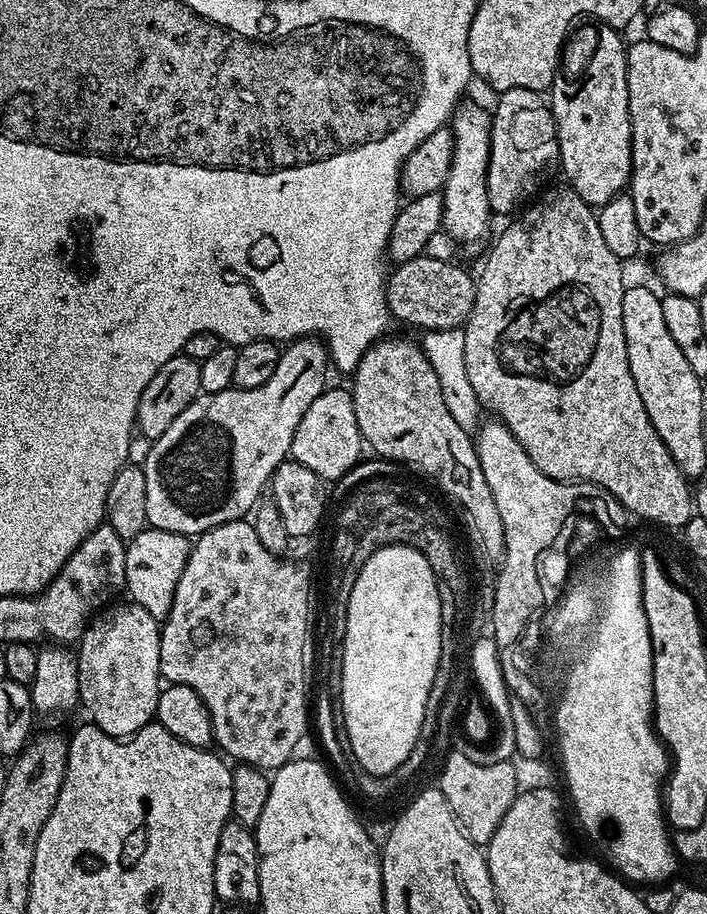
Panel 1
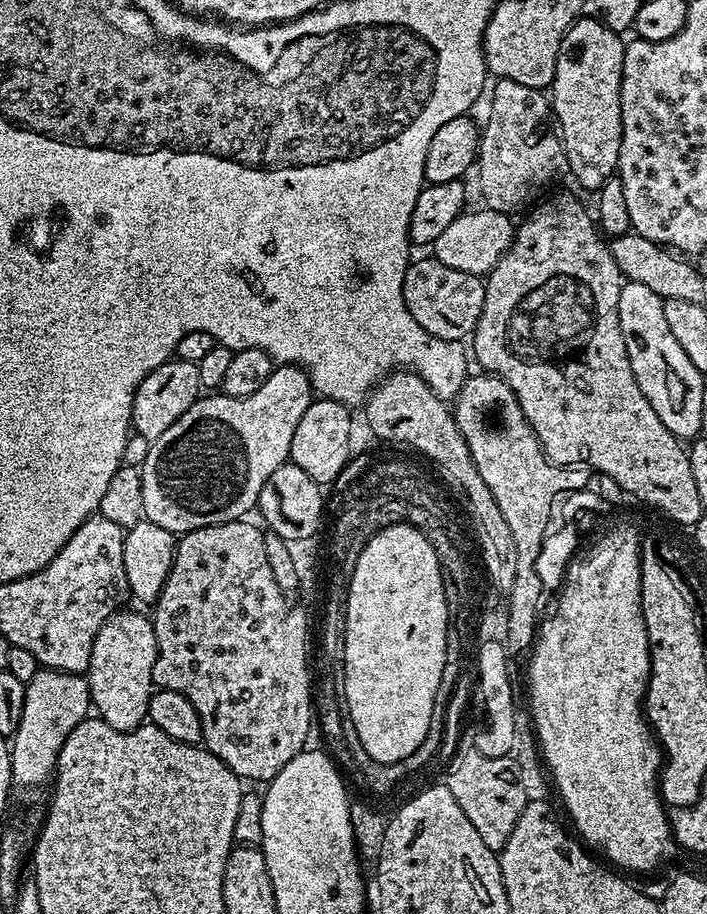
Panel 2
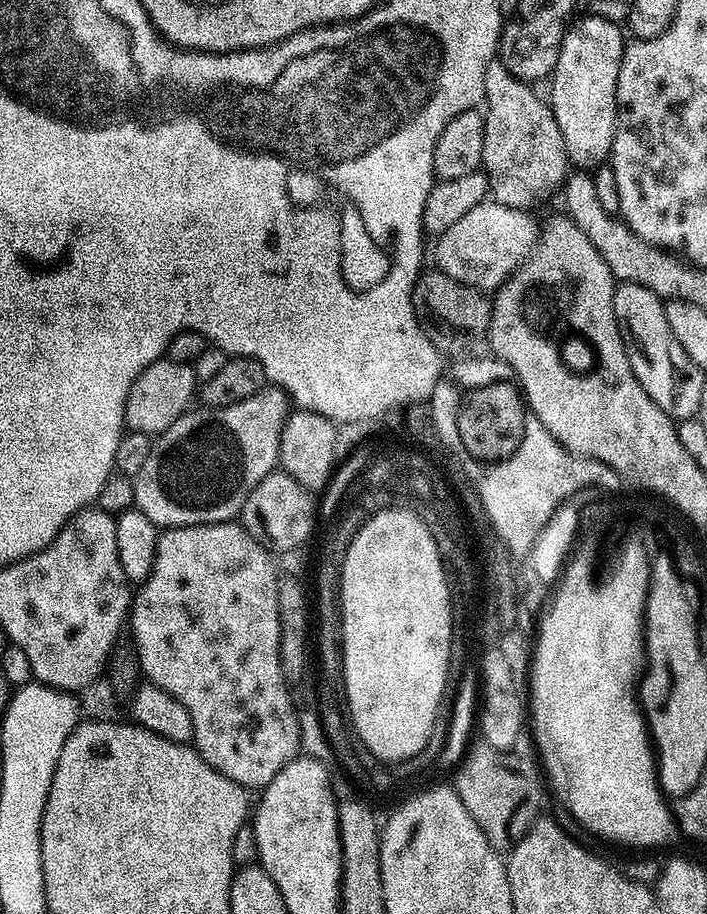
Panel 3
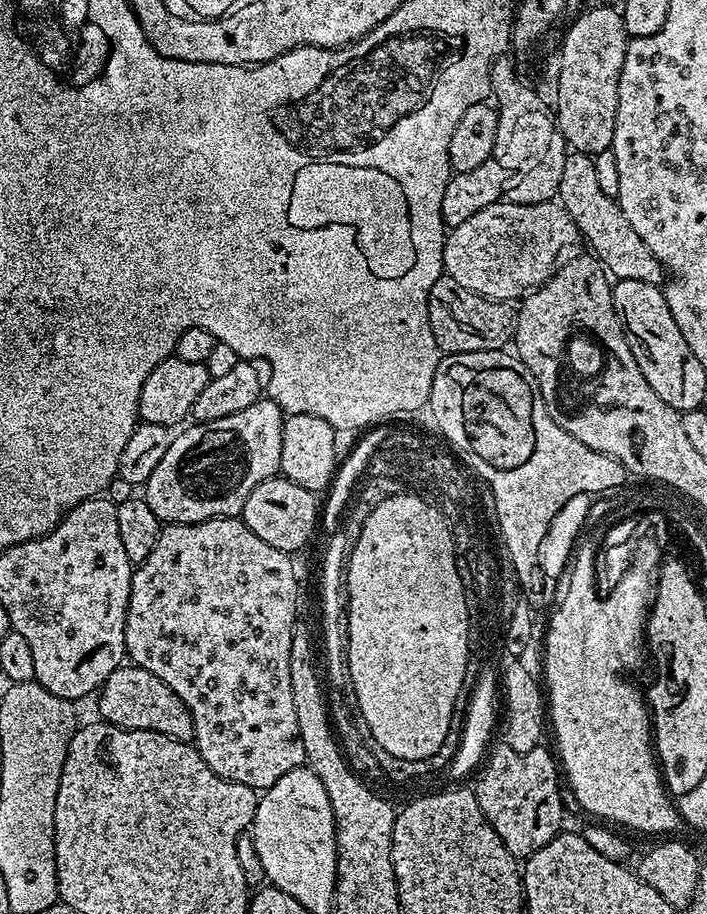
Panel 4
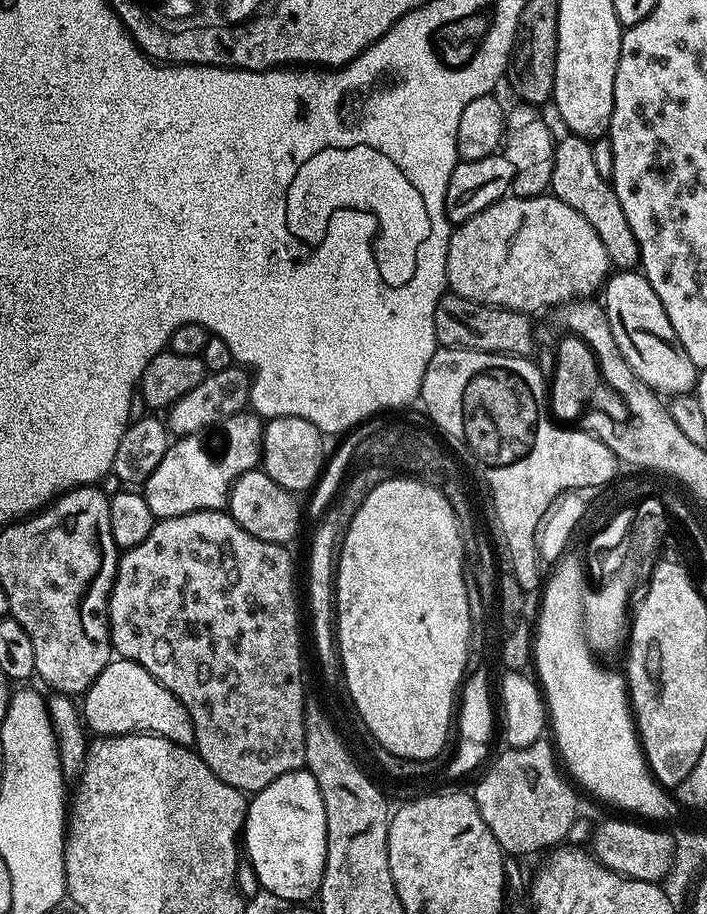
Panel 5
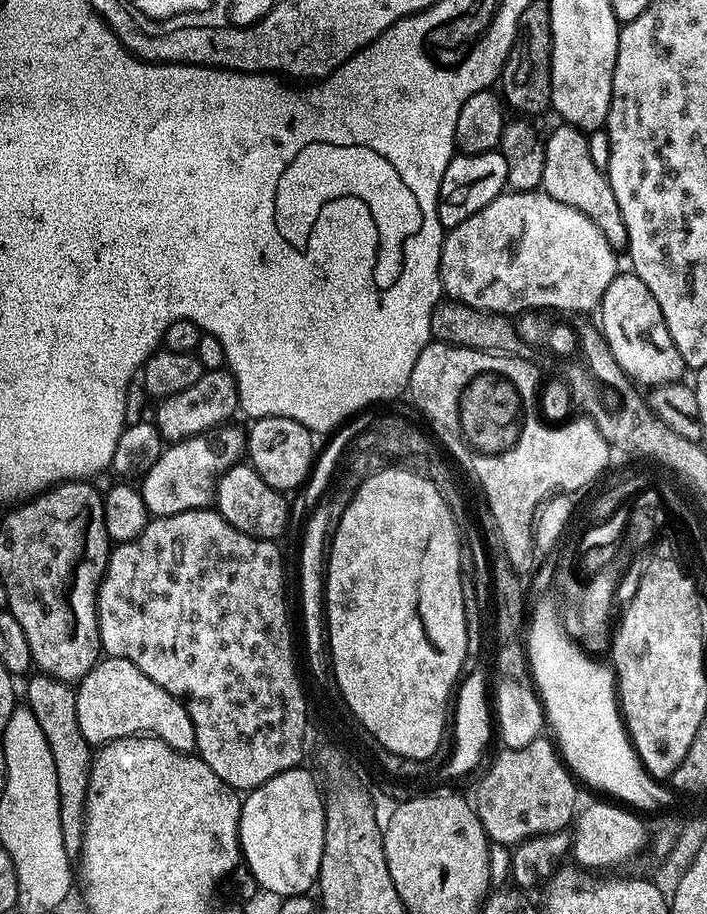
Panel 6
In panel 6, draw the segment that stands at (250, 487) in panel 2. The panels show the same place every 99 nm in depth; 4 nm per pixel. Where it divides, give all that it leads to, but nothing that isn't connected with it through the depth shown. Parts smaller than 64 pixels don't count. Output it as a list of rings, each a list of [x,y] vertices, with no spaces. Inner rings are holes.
[[[213,430],[192,436],[188,440],[169,443],[142,476],[142,491],[149,513],[153,517],[173,516],[191,508],[208,508],[216,494],[216,481],[226,469],[242,456],[242,440],[232,432]]]

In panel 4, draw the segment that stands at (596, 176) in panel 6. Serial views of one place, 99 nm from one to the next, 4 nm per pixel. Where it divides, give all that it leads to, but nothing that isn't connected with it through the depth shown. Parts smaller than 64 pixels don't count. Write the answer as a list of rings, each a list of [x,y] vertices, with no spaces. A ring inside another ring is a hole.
[[[572,150],[565,155],[558,203],[561,208],[566,210],[566,214],[570,214],[570,218],[574,222],[577,233],[582,237],[583,243],[585,240],[592,247],[590,249],[591,255],[600,261],[609,277],[616,280],[650,282],[654,285],[661,283],[662,269],[656,263],[654,254],[650,254],[646,242],[642,242],[642,238],[638,238],[638,233],[634,231],[634,226],[630,226],[630,222],[626,222],[626,214],[622,214],[619,200],[603,192],[602,186],[598,182],[598,174],[594,174],[594,159],[589,153]]]

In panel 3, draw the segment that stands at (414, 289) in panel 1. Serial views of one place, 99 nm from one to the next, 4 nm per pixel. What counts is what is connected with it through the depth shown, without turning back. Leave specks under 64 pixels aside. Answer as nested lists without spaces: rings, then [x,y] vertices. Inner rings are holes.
[[[433,270],[423,273],[416,283],[412,293],[417,311],[426,312],[424,318],[425,331],[435,348],[443,355],[461,355],[479,339],[482,340],[492,324],[491,299],[481,289],[470,287],[468,284],[458,283],[444,272]]]

